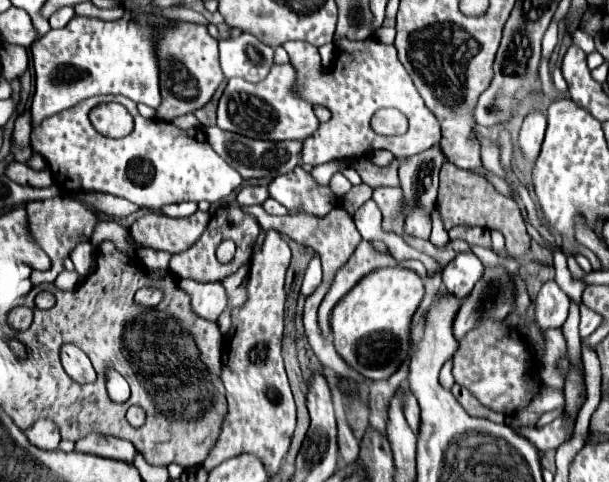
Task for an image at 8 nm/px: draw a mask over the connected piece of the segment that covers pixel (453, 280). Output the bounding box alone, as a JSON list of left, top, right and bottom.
[442,252,484,300]

